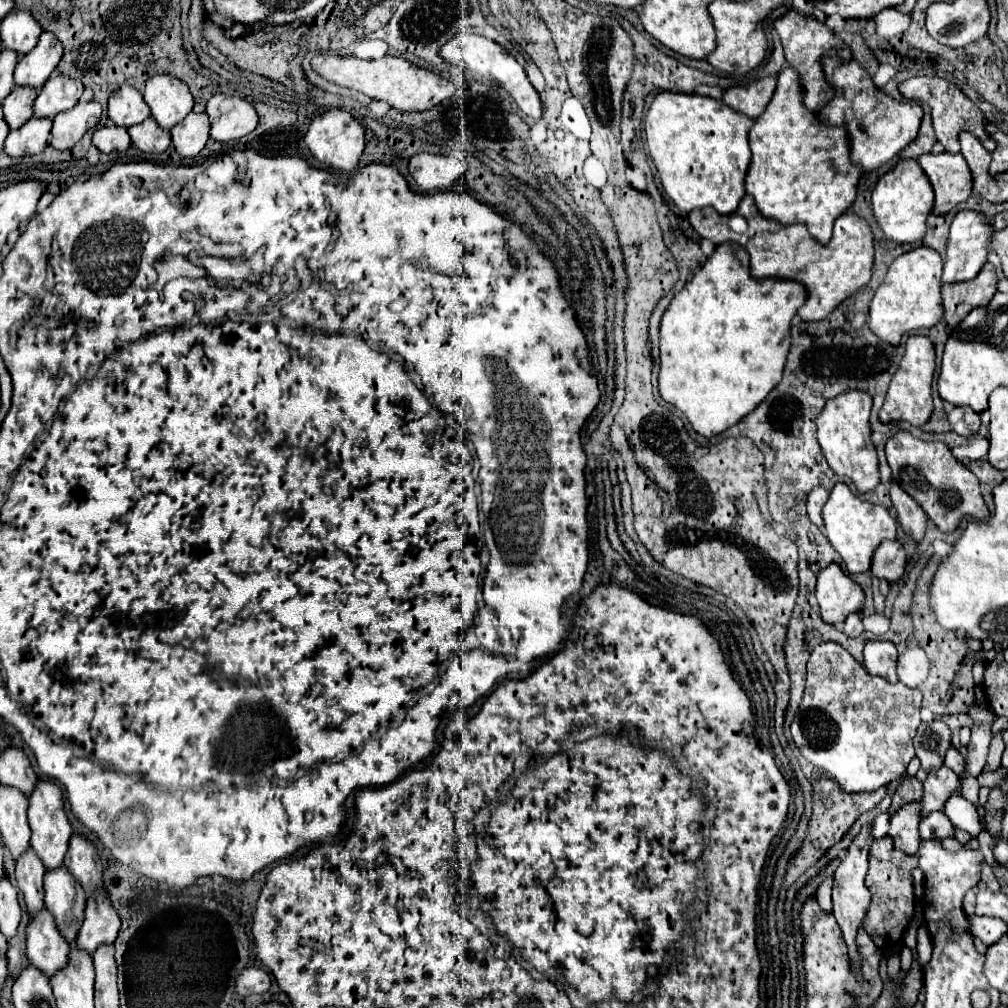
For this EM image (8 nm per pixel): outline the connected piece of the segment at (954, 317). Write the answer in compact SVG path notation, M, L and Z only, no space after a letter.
M986 263L976 279L964 281L960 285L944 285L942 303L948 327L954 327L958 321L962 321L974 307L988 305L996 293L996 283L996 271L990 263Z

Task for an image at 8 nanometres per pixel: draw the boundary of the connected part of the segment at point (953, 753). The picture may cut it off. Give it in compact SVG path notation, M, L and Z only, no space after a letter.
M950 747L950 749L946 751L944 765L946 765L946 767L950 767L954 773L960 773L960 771L962 771L962 767L964 767L964 757L962 757L954 747Z

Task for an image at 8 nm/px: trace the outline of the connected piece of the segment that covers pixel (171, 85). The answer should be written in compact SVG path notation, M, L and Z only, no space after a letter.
M172 75L150 77L142 95L152 111L152 117L162 129L172 129L172 125L178 125L194 105L188 85Z

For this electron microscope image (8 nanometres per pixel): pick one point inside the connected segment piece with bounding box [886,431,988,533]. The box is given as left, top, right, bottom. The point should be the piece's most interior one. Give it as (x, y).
(927, 471)

